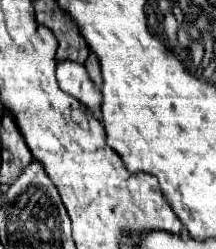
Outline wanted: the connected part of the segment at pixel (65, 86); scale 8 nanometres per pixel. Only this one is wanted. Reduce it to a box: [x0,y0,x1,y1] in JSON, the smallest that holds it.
[56,61,100,113]

